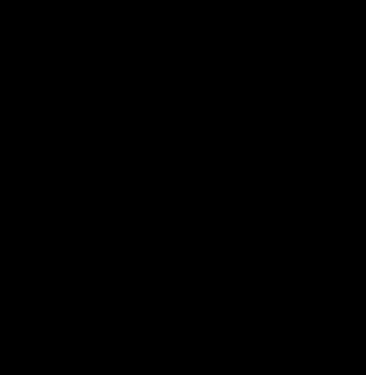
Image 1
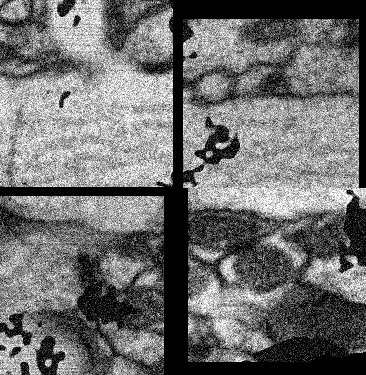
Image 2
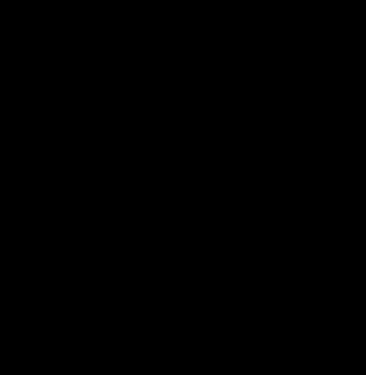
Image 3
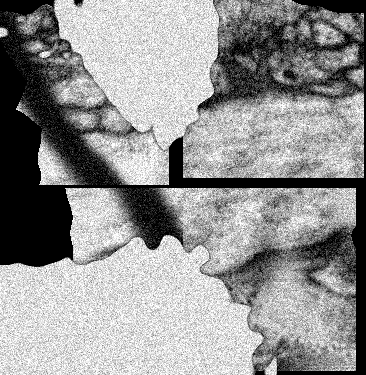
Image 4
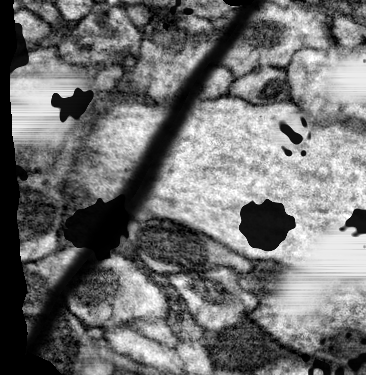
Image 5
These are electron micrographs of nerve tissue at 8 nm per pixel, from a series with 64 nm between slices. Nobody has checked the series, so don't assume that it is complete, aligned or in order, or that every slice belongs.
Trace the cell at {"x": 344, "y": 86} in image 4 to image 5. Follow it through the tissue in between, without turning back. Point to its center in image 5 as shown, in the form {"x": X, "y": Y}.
{"x": 41, "y": 63}

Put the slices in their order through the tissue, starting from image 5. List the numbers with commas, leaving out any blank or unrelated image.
5, 2, 4

